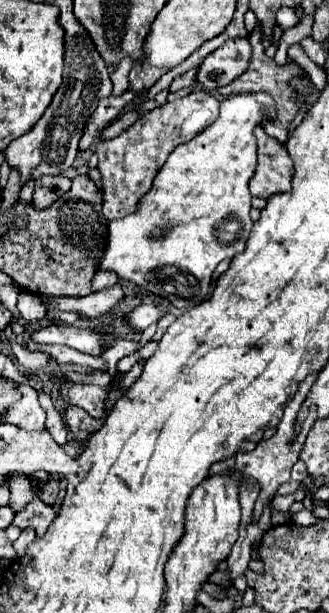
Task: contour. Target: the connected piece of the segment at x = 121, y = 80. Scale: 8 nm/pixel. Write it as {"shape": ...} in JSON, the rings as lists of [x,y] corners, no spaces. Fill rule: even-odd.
{"shape":[[[125,56],[118,65],[117,70],[110,73],[110,78],[113,83],[112,95],[119,96],[128,89],[128,75],[133,65],[134,61],[129,56]]]}

